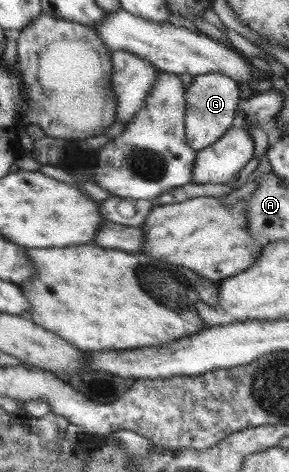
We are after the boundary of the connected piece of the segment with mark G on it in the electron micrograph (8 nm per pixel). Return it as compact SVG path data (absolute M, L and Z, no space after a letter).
M210 72L194 76L192 84L187 87L185 93L185 136L188 147L192 147L196 151L202 150L211 146L230 129L240 101L238 91L240 89L237 81L229 75Z

